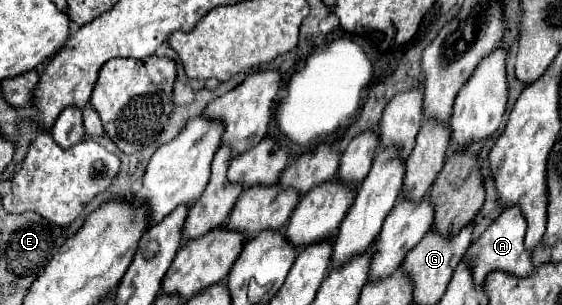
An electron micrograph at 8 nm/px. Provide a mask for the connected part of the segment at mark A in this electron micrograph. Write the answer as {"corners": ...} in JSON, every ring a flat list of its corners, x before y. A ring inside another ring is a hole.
{"corners":[[517,207,505,209,493,221,493,225,475,243,471,243,471,247,467,249,467,253,463,257,463,261,471,269,473,283,481,285,485,281,485,277,493,271,503,271,503,273,509,273,515,277,529,277,533,273,533,265,531,265,531,253,523,247,523,237,525,237,525,219,521,215,521,211]]}

